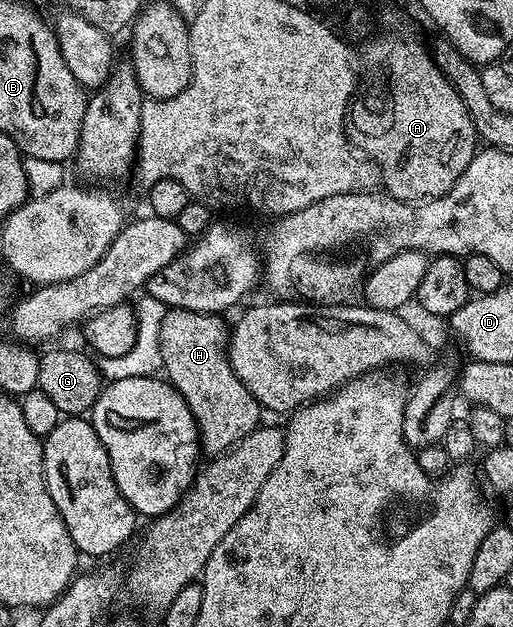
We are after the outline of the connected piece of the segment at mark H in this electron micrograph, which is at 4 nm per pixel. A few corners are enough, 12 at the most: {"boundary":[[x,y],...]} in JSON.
{"boundary":[[168,310],[162,374],[208,456],[260,426],[218,314]]}

